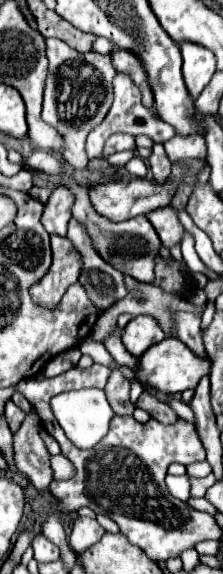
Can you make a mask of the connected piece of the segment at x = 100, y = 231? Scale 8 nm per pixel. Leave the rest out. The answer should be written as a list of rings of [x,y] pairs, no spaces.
[[[62,176],[60,180],[62,180],[62,186],[74,190],[74,194],[76,194],[72,216],[86,228],[86,232],[88,232],[88,236],[92,240],[94,250],[110,266],[114,266],[122,274],[132,276],[138,282],[152,282],[154,280],[154,256],[160,250],[160,238],[156,236],[156,230],[152,228],[152,224],[148,224],[146,216],[136,216],[132,220],[114,224],[108,218],[98,216],[98,212],[92,208],[90,200],[88,200],[88,188],[86,186],[82,186],[82,184],[74,182],[74,180],[68,180],[68,176]]]

